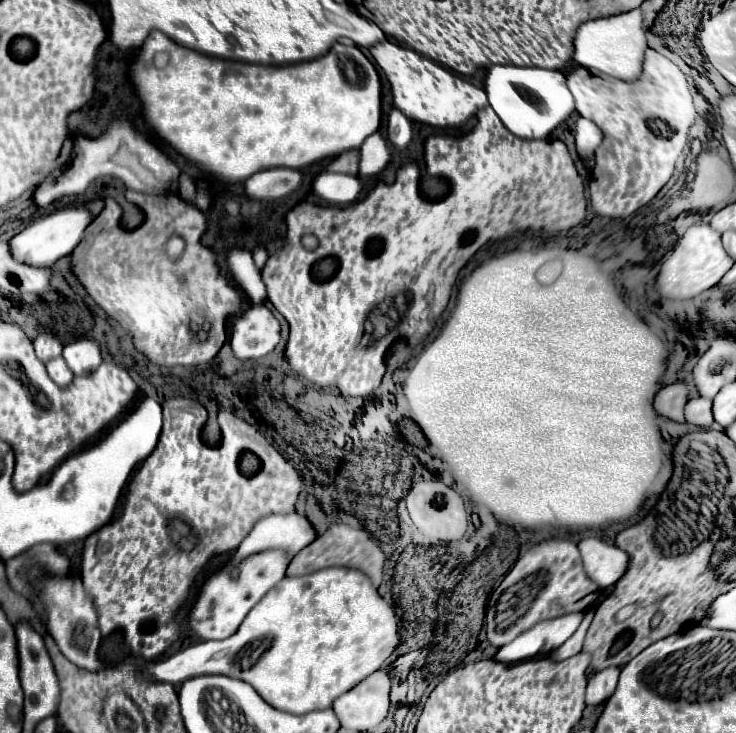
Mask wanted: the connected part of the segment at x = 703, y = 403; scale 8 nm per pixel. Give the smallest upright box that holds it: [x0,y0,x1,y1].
[685,397,713,427]

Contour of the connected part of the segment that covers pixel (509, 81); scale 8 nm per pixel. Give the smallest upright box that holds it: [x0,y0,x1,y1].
[483,65,575,139]

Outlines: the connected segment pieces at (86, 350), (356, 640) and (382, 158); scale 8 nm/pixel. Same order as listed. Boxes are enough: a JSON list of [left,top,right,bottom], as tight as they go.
[[63,339,101,375],[143,567,399,715],[359,133,389,177]]

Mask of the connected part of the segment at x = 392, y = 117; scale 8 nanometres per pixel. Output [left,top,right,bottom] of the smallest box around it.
[387,107,411,151]

